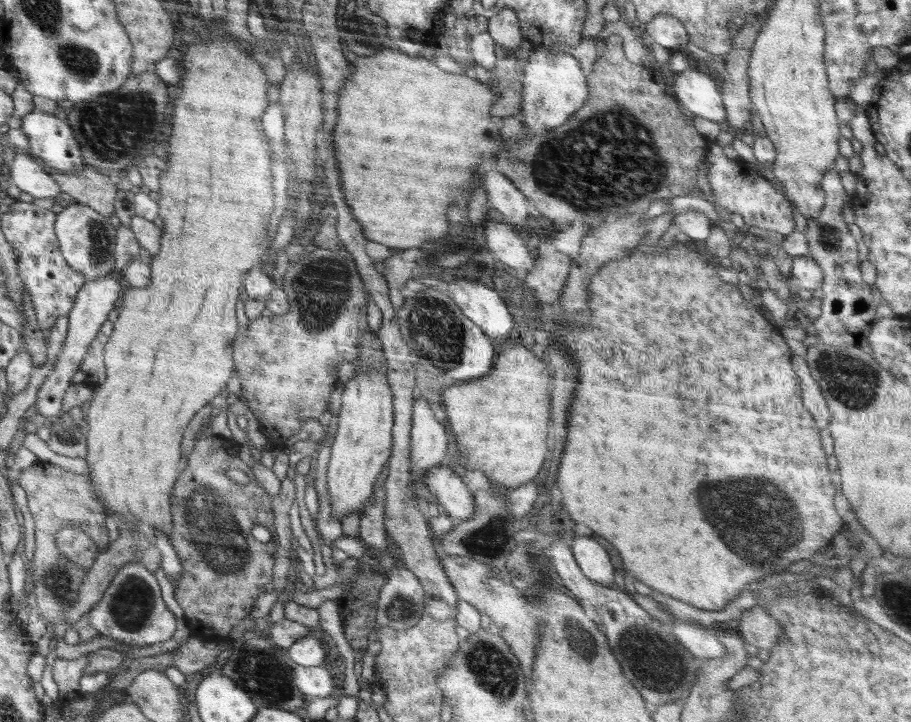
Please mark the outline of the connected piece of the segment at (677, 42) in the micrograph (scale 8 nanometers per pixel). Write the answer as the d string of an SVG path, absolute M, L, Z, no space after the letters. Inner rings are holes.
M656 16L646 24L646 30L654 42L666 49L686 47L689 42L687 30L672 16Z

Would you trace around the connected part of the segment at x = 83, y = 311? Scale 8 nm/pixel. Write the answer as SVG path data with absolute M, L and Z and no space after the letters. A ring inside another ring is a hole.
M113 274L98 280L86 281L84 286L81 287L80 294L77 295L77 300L68 314L68 334L64 339L61 355L58 355L53 371L44 379L37 392L35 406L36 412L40 416L58 418L62 414L62 398L64 398L68 386L73 384L72 376L81 368L88 347L96 338L100 328L108 321L108 312L119 304L125 287L122 279L113 276Z

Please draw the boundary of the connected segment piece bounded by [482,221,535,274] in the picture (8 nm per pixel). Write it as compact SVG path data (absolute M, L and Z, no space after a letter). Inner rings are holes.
M485 221L482 226L484 246L500 264L520 268L524 274L534 266L535 260L526 249L526 234L516 234L512 226L504 222Z

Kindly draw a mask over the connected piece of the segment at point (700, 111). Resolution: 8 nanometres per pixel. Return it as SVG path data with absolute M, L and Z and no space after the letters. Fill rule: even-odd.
M694 68L676 72L671 88L687 114L717 123L725 121L725 106L719 88L707 73Z

